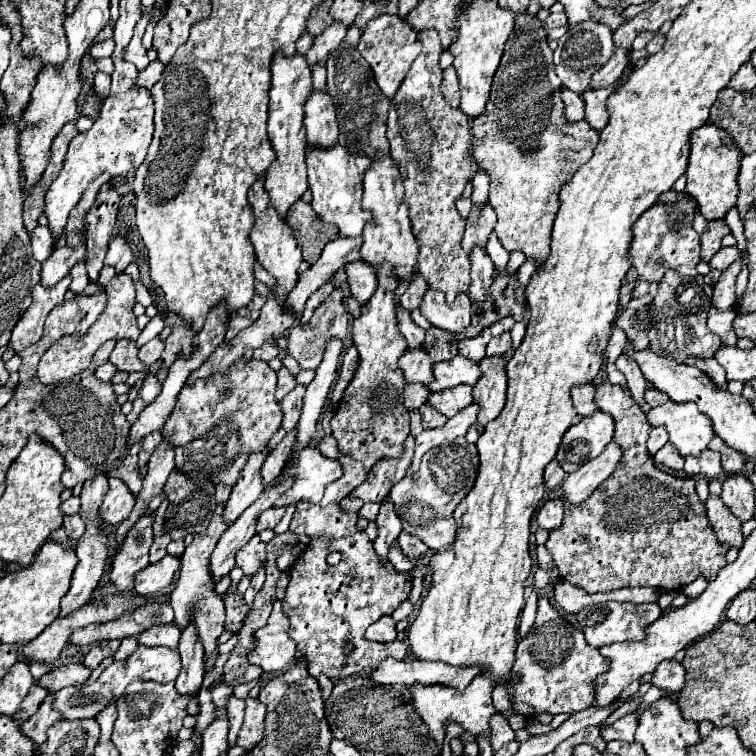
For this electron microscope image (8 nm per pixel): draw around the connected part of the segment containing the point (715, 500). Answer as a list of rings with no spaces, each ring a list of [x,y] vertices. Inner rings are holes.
[[[709,497],[707,503],[707,519],[711,523],[711,529],[715,531],[715,537],[719,543],[739,549],[743,545],[743,533],[741,533],[741,521],[733,517],[733,513],[723,505],[721,497]]]

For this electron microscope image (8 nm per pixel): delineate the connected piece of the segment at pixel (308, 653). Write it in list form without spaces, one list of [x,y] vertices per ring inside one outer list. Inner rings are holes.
[[[321,439],[319,443],[319,451],[331,459],[337,459],[343,465],[343,477],[339,477],[339,481],[333,481],[331,485],[327,485],[323,501],[319,505],[311,505],[307,501],[299,501],[293,513],[293,519],[289,525],[291,531],[300,535],[309,536],[313,541],[309,543],[309,547],[299,555],[299,559],[291,565],[289,569],[289,585],[283,597],[283,613],[289,617],[291,621],[291,629],[289,629],[289,637],[297,643],[297,651],[301,653],[301,659],[307,661],[307,669],[309,675],[319,677],[319,675],[327,675],[331,679],[341,679],[341,677],[351,677],[357,673],[371,673],[375,671],[383,659],[405,659],[407,655],[407,643],[405,641],[393,641],[393,643],[373,643],[367,641],[363,637],[365,629],[375,623],[379,617],[383,615],[391,615],[395,611],[395,607],[409,597],[409,593],[405,593],[405,577],[395,571],[389,565],[379,565],[379,561],[375,561],[375,551],[371,549],[371,541],[369,537],[357,529],[357,513],[343,513],[339,509],[339,501],[351,493],[351,489],[355,489],[357,485],[361,485],[367,479],[367,471],[363,469],[363,465],[359,465],[357,461],[351,461],[349,457],[343,457],[337,451],[335,439]],[[339,551],[341,553],[341,561],[339,565],[329,565],[325,559],[329,553]],[[351,645],[351,653],[345,653],[345,647]]]

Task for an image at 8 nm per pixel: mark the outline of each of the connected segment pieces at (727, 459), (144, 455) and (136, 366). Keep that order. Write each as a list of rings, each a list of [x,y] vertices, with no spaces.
[[[715,437],[709,445],[709,449],[719,451],[721,453],[721,463],[723,463],[723,471],[727,475],[739,475],[745,467],[745,457],[741,453],[737,453],[735,449],[731,449],[729,445],[723,445],[721,437]]]
[[[153,431],[153,433],[149,433],[147,437],[143,437],[143,449],[139,451],[139,469],[143,471],[143,467],[147,465],[147,461],[149,461],[149,457],[153,455],[153,451],[157,449],[157,445],[163,441],[163,437],[161,437],[161,431]]]
[[[129,339],[117,341],[117,345],[115,345],[109,361],[119,371],[127,371],[127,373],[131,373],[131,371],[145,371],[147,373],[147,365],[137,359],[137,343],[129,341]]]

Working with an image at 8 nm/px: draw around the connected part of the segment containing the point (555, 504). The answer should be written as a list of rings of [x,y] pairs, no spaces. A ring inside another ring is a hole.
[[[559,499],[555,501],[547,501],[539,515],[537,515],[537,521],[539,521],[539,527],[547,529],[547,531],[553,531],[553,529],[559,529],[561,521],[563,521],[563,503]]]

